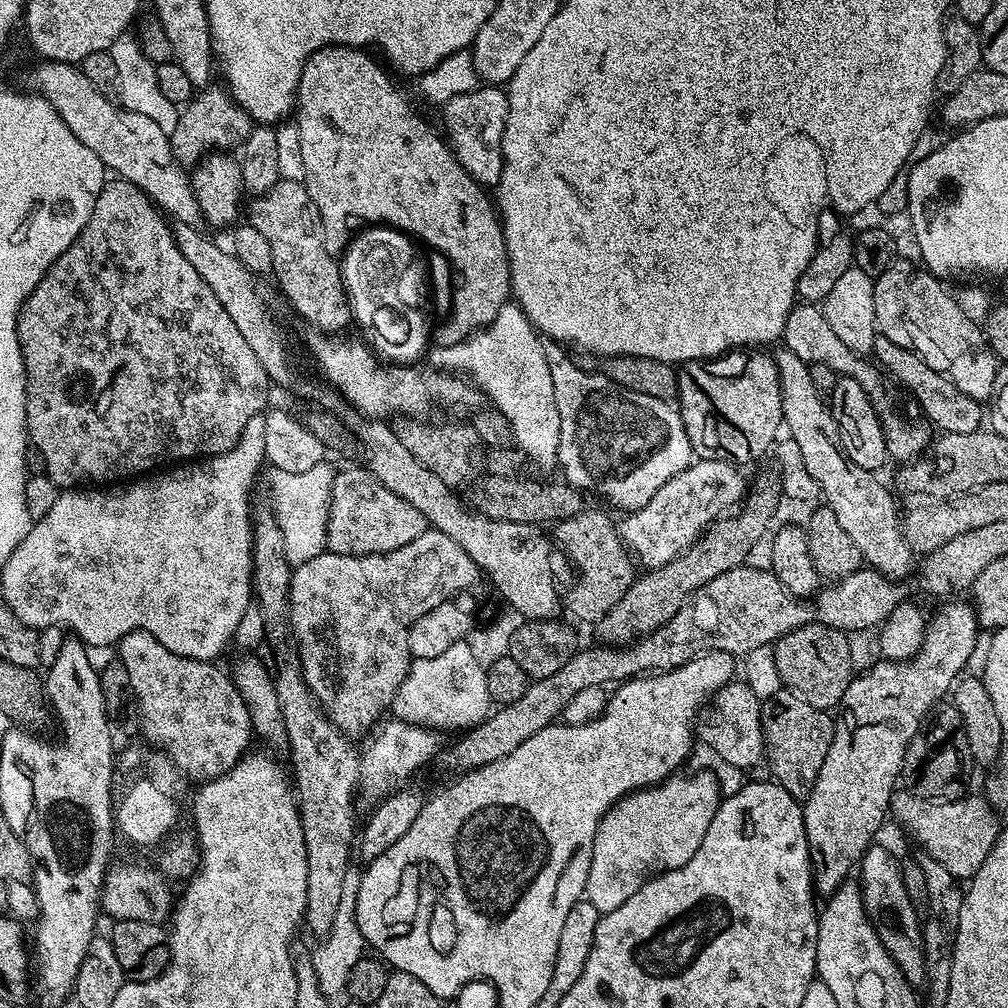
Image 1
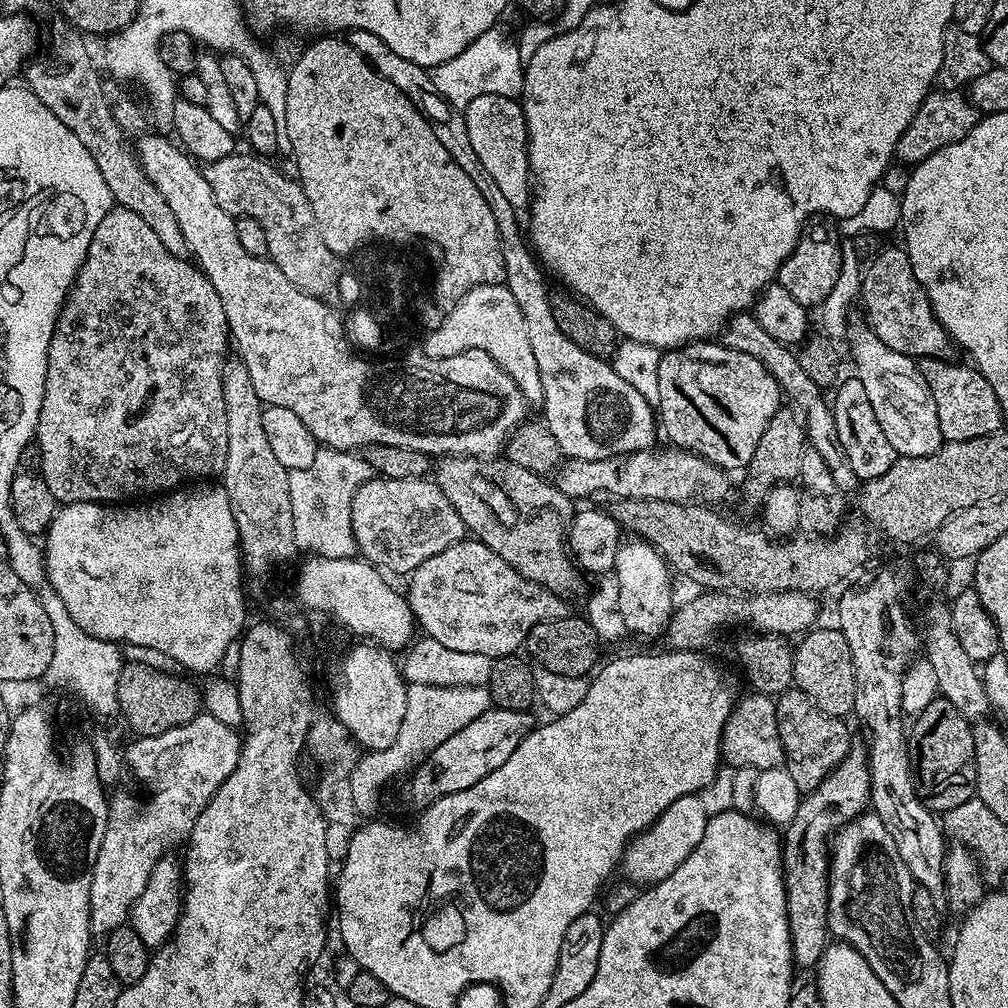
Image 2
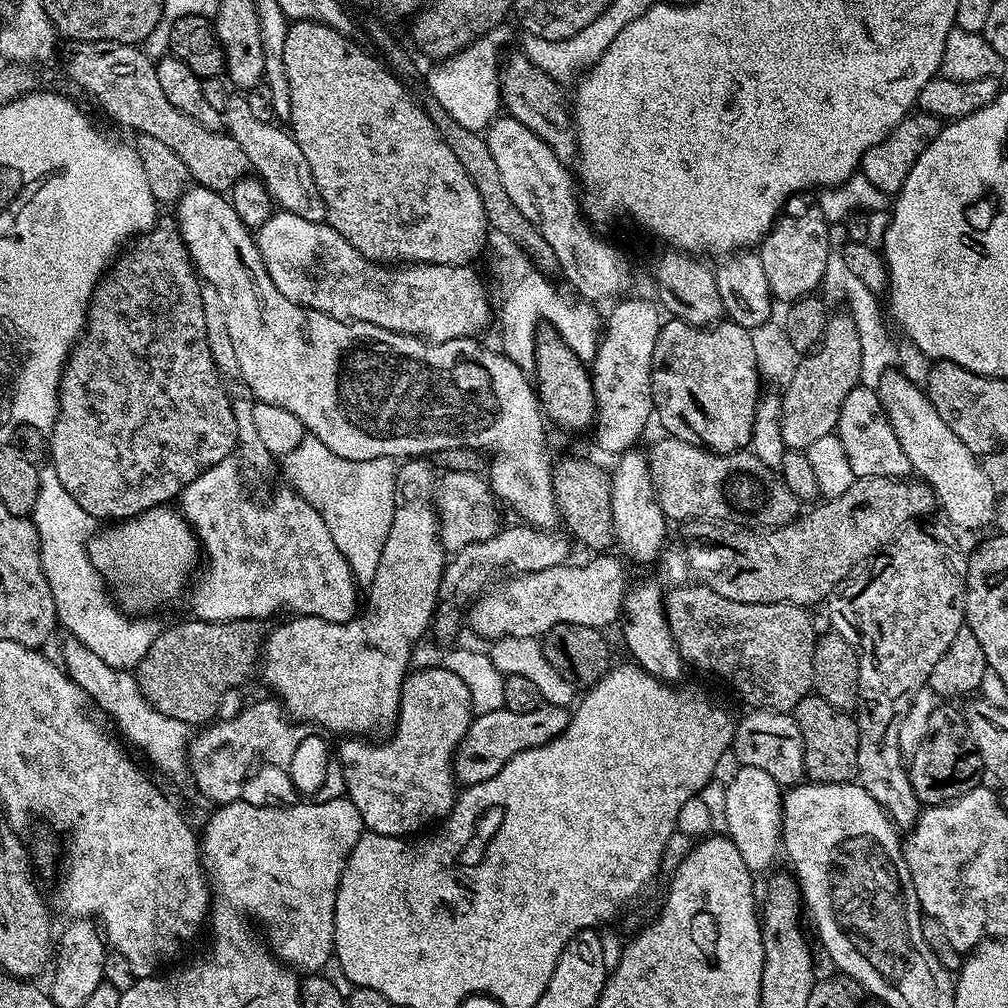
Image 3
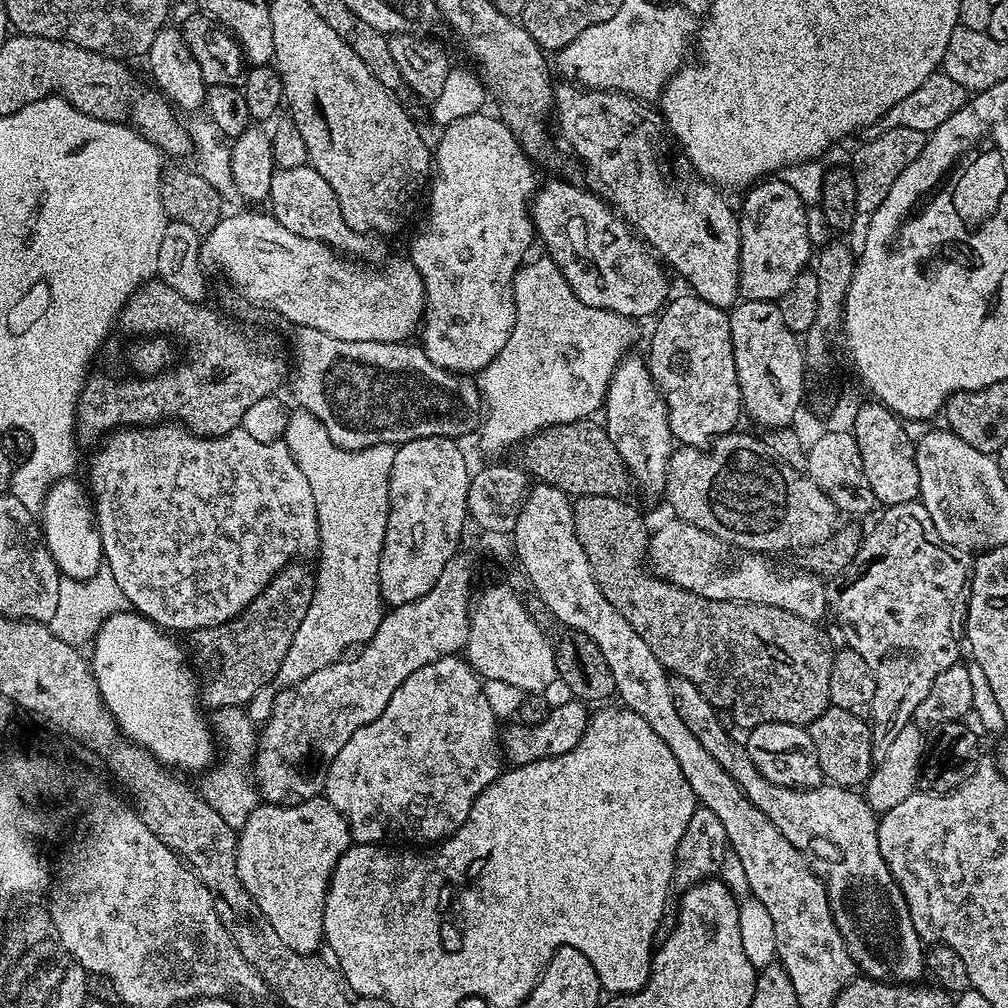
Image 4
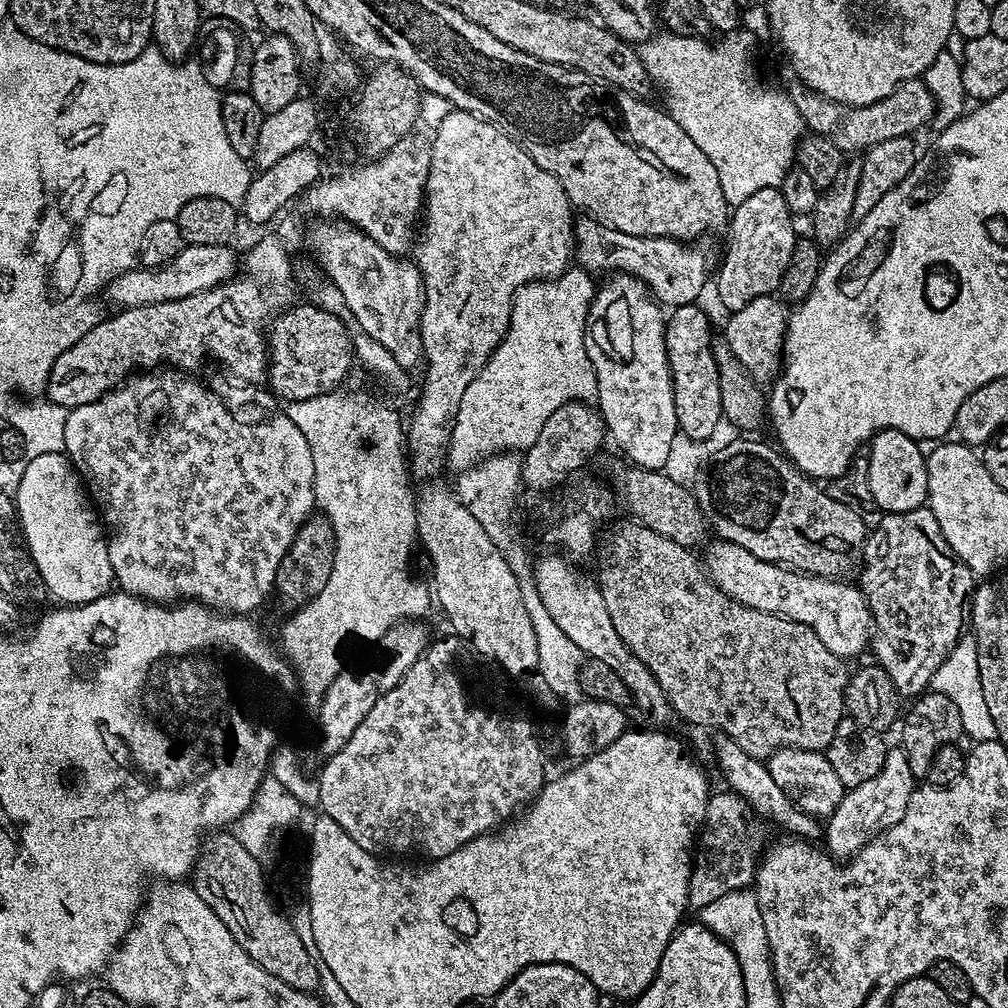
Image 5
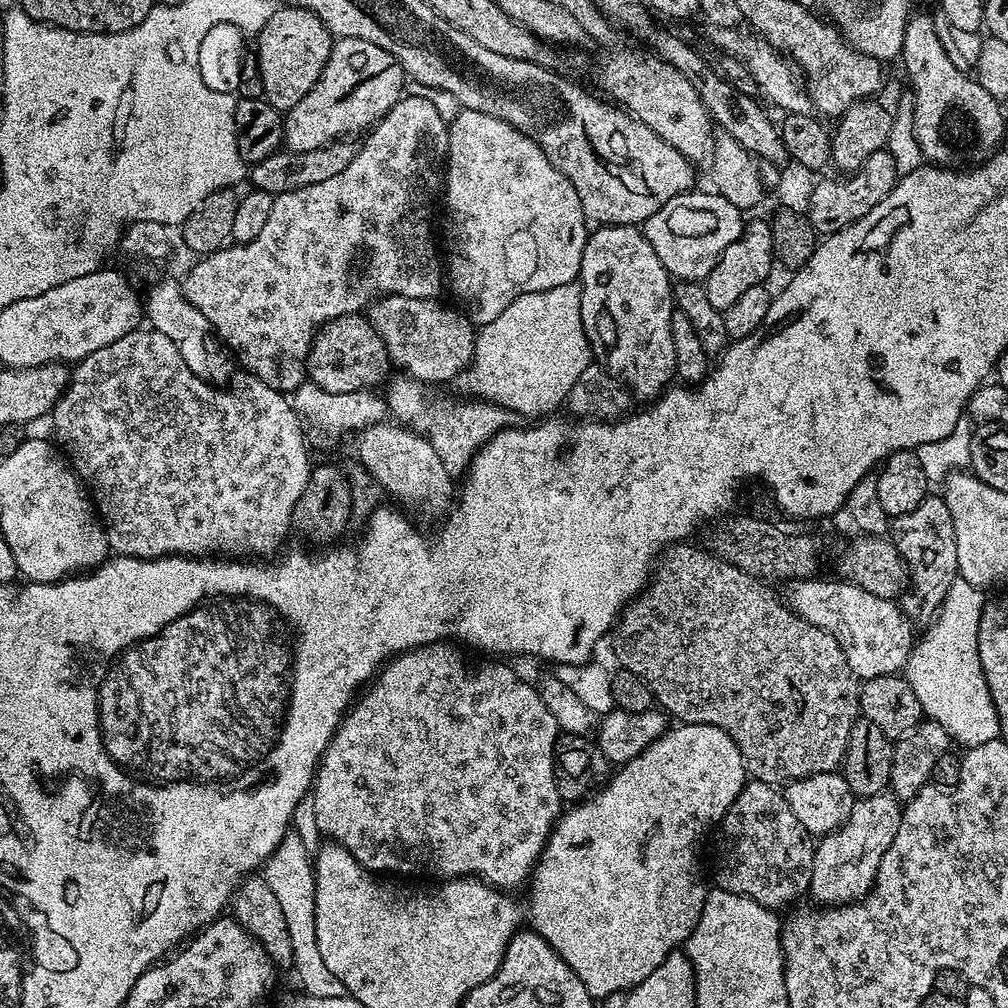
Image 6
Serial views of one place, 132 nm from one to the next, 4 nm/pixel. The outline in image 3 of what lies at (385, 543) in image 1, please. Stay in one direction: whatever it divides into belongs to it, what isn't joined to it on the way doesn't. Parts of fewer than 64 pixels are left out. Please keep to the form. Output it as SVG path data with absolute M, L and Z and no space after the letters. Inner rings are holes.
M444 472L434 496L434 507L445 553L458 553L474 542L490 538L498 531L498 504L494 499L492 485L479 472Z

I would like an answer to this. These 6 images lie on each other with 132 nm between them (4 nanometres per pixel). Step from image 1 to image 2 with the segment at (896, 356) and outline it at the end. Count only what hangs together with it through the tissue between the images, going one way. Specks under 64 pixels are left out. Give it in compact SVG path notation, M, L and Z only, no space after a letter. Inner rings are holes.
M926 357L918 364L922 378L926 378L926 386L932 391L934 406L938 410L938 426L945 441L982 438L1001 431L1003 424L1000 423L1005 423L1006 418L994 390L990 390L990 382L986 382L976 367L951 362L948 358Z

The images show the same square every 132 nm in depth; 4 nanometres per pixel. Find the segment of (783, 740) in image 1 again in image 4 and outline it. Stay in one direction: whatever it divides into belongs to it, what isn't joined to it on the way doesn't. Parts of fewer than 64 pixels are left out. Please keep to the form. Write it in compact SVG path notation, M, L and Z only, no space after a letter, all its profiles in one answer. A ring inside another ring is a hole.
M829 706L818 718L814 718L812 724L807 725L806 729L813 739L821 774L827 783L835 784L837 788L853 790L868 783L874 767L874 757L872 730L865 717L850 714L850 710Z

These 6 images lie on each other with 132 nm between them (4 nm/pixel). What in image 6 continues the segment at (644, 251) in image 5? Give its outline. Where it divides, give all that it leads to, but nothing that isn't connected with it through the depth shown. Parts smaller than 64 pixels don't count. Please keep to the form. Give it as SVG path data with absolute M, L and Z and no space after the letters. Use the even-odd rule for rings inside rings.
M689 190L677 196L670 196L642 225L646 242L660 259L669 277L677 281L703 281L720 252L726 250L726 246L738 239L743 231L741 210L712 190L696 191Z

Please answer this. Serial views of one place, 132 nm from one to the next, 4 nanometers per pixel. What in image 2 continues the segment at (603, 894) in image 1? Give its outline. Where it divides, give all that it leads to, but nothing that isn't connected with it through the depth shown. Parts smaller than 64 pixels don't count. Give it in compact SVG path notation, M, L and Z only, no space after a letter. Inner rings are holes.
M699 795L683 796L670 802L670 806L666 806L662 815L645 832L632 837L632 841L625 848L622 861L622 872L624 868L625 874L628 875L625 877L637 886L651 886L674 874L674 870L678 870L678 866L682 866L682 862L690 858L698 842L702 842L708 818Z

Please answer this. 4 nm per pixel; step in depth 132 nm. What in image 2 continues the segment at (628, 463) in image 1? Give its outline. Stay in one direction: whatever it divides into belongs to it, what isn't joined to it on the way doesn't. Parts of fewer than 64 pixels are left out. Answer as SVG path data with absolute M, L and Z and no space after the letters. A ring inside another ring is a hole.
M351 30L346 39L350 46L354 46L354 50L358 50L358 54L367 58L378 74L394 82L394 86L398 86L398 90L402 90L402 94L414 102L416 109L430 122L438 142L450 150L450 158L454 158L458 166L470 174L470 182L482 190L482 198L486 198L494 214L494 222L498 222L504 259L503 283L507 284L510 294L514 294L514 302L518 302L522 318L526 318L530 347L534 349L534 359L538 361L538 374L542 374L542 420L548 425L550 434L554 434L561 453L578 460L606 460L613 454L627 454L653 447L657 443L658 416L646 398L634 386L624 382L607 359L584 352L582 346L574 346L574 342L562 334L554 318L548 284L544 281L545 269L534 255L525 233L524 236L520 233L520 220L516 217L519 216L518 209L510 206L510 201L494 183L490 170L486 170L486 166L482 166L482 161L478 159L474 145L470 143L470 134L466 131L463 111L453 108L446 97L438 94L438 86L434 86L429 69L390 50L390 46L382 42L378 34L370 34L370 30Z

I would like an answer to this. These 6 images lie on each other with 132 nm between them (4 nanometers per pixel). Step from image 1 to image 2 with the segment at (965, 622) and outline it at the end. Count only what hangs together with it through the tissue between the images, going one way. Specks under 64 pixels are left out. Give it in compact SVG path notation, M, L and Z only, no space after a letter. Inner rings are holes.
M853 747L848 757L810 793L801 799L796 817L782 836L786 910L792 939L792 958L811 969L819 965L830 943L828 931L828 865L830 841L845 824L865 815L872 798L872 783L865 749Z

